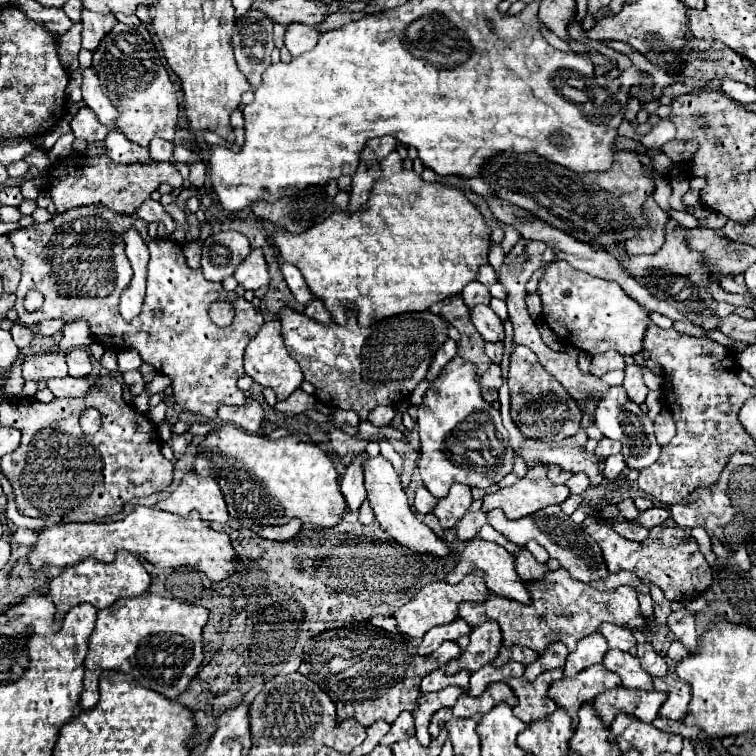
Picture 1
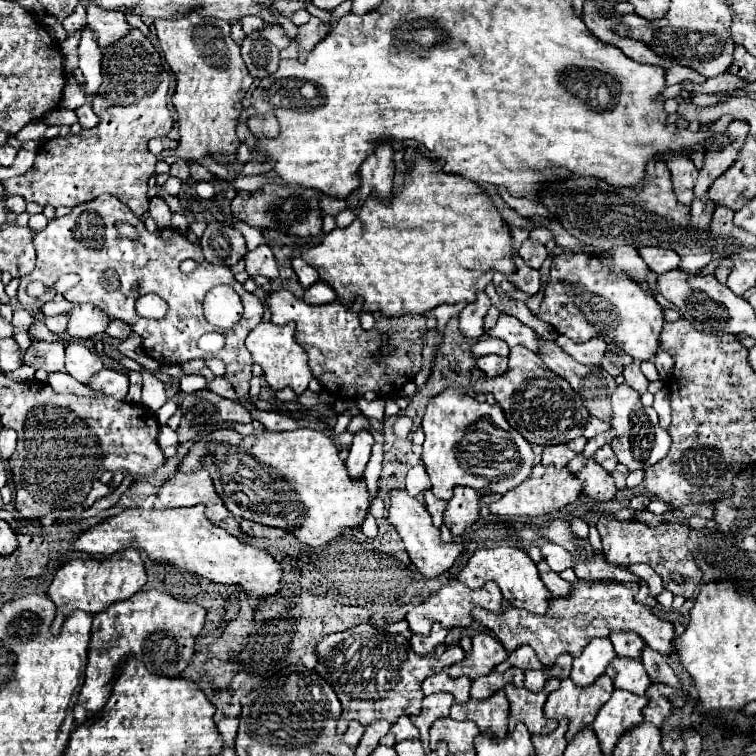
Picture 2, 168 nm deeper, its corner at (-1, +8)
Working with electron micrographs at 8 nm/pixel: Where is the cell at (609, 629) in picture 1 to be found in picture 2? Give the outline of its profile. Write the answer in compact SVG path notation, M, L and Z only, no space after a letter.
M611 634L611 642L615 646L615 652L625 658L641 658L645 646L637 634Z

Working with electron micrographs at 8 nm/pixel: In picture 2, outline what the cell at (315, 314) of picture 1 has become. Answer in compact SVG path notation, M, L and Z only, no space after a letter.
M319 280L319 282L315 282L311 288L307 288L307 290L305 290L305 296L303 296L303 300L305 300L307 304L329 304L329 302L333 302L335 298L337 298L335 290L333 290L331 286L327 286L323 280Z

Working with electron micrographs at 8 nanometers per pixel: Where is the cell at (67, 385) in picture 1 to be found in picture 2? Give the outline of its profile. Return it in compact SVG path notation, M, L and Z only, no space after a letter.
M103 368L101 374L97 374L97 378L89 384L89 388L99 390L117 400L125 400L127 390L129 390L129 376L127 376L127 372L123 374L123 372L111 370L111 368Z

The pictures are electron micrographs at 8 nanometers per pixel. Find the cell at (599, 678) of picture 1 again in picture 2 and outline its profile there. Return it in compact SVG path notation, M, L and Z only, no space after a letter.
M603 674L595 682L595 686L587 686L585 690L573 686L573 682L567 678L561 682L559 690L549 694L543 708L545 718L553 718L553 720L567 718L569 720L567 740L571 742L575 734L579 734L585 726L593 724L599 708L611 698L613 690L615 690L613 682L609 682L607 674Z

